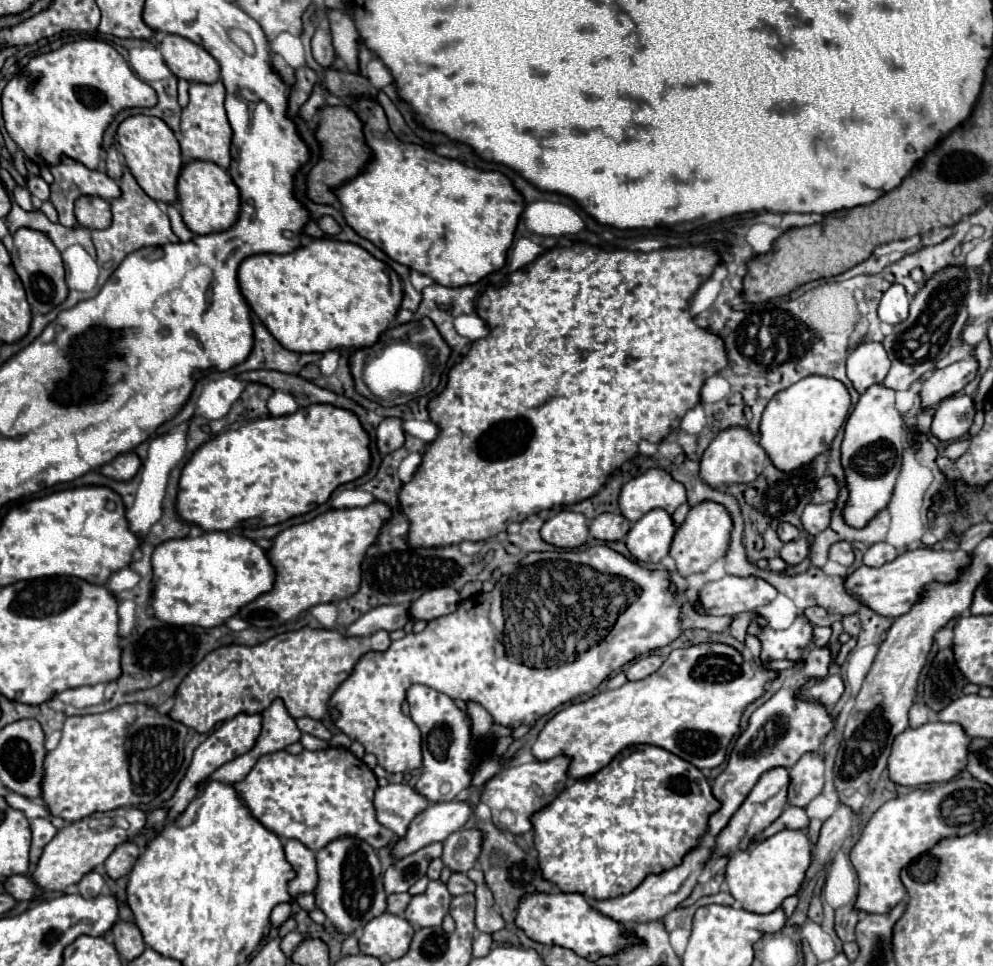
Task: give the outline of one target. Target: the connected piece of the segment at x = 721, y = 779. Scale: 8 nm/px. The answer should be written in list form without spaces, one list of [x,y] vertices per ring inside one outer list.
[[[817,646],[805,656],[805,676],[797,682],[797,686],[789,690],[779,690],[771,700],[767,700],[763,706],[759,706],[751,718],[747,730],[737,738],[733,752],[729,756],[727,768],[715,778],[713,784],[713,796],[721,802],[721,808],[709,816],[707,832],[705,836],[715,838],[731,820],[731,816],[739,810],[739,806],[745,802],[753,786],[757,784],[759,776],[767,772],[769,768],[785,766],[791,768],[799,756],[811,750],[819,750],[823,736],[833,728],[833,720],[827,714],[827,710],[821,704],[807,704],[801,700],[795,700],[795,692],[805,684],[811,676],[827,676],[829,664],[833,662],[829,646]]]

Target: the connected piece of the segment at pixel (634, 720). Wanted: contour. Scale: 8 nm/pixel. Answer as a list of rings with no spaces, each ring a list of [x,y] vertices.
[[[709,642],[709,644],[697,644],[697,646],[673,650],[655,674],[637,682],[625,682],[617,690],[599,692],[585,702],[571,704],[569,708],[561,710],[545,724],[531,750],[537,760],[551,760],[561,754],[571,756],[573,760],[569,766],[569,776],[573,778],[593,776],[603,766],[607,766],[615,754],[635,744],[653,744],[665,748],[671,754],[691,762],[699,770],[717,768],[719,764],[723,764],[727,756],[727,746],[731,738],[739,732],[741,714],[751,702],[763,696],[771,680],[775,680],[777,676],[779,676],[777,670],[767,670],[759,664],[745,662],[741,652],[727,644]]]

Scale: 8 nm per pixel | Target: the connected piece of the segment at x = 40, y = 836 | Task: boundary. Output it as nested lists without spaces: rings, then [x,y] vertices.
[[[35,818],[35,820],[31,820],[31,832],[33,832],[31,862],[35,862],[35,860],[39,860],[39,852],[43,852],[43,848],[55,838],[57,828],[47,818]]]

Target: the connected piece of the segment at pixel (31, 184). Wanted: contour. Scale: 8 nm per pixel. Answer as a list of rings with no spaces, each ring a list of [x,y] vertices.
[[[27,176],[27,190],[37,196],[39,200],[47,200],[49,198],[49,184],[41,178],[41,176]]]

